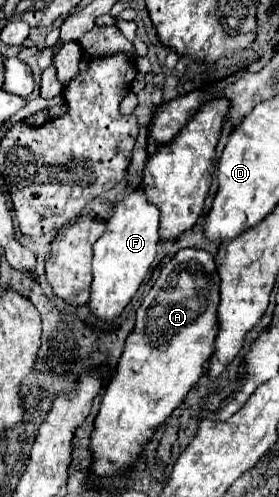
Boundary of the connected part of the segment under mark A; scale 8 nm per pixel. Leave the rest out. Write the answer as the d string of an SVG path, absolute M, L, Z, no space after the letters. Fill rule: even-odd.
M184 248L180 250L160 272L158 280L150 288L148 296L136 312L136 326L126 338L126 348L116 366L112 380L106 386L102 396L100 412L94 422L90 450L94 456L92 474L102 476L120 476L144 450L146 442L154 430L164 424L174 408L182 404L188 390L198 382L204 362L210 360L214 352L214 338L218 334L218 304L220 304L220 280L216 272L214 258L206 250Z

